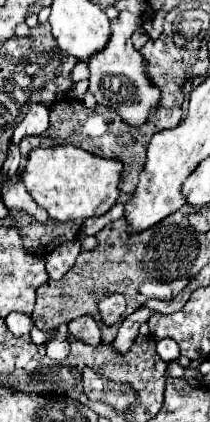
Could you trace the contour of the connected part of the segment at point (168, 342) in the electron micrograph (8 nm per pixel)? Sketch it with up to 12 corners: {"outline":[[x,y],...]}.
{"outline":[[174,339],[158,341],[158,355],[168,361],[178,359],[180,349]]}

